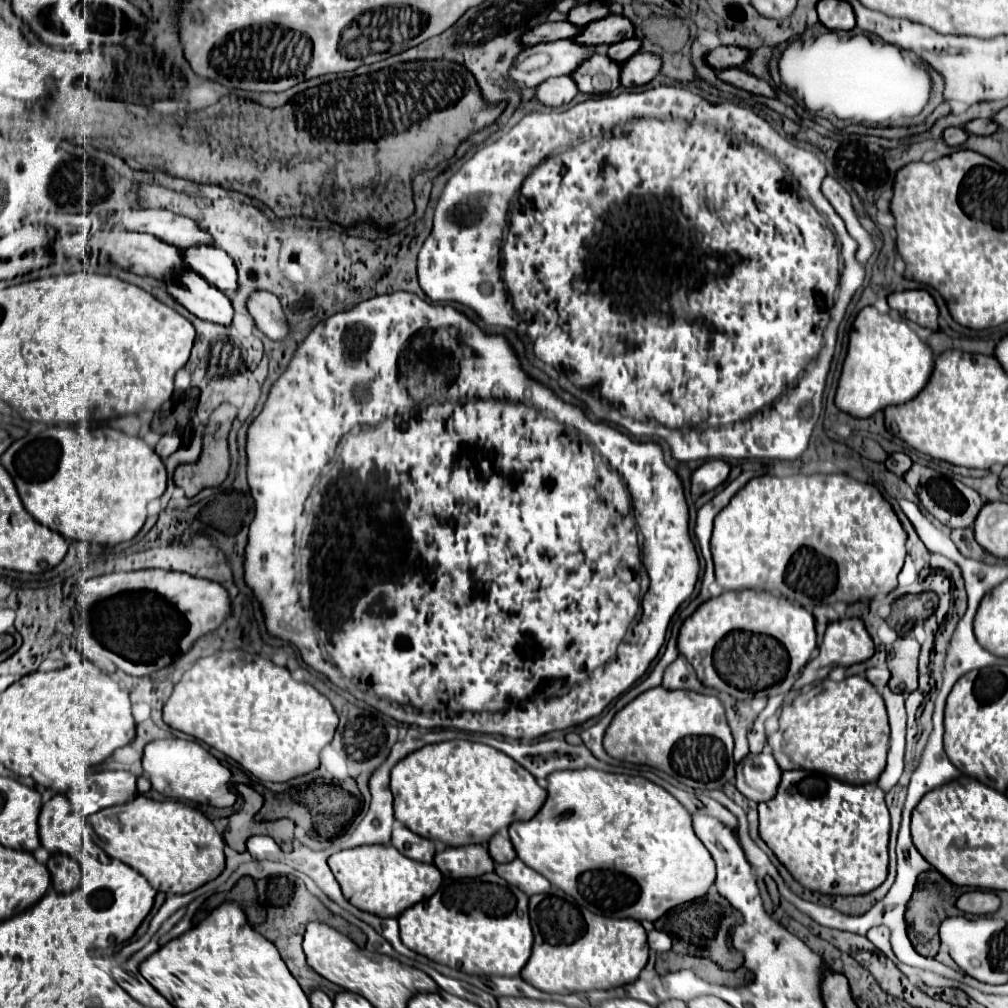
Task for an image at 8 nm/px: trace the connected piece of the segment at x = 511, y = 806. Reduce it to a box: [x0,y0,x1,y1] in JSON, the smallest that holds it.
[391,739,547,847]

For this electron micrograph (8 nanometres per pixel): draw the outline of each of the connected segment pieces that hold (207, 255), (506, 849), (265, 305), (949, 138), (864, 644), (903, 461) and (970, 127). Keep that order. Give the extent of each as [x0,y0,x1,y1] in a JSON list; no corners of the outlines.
[[185,247,237,291],[489,833,515,863],[249,291,289,341],[943,127,969,147],[795,617,875,689],[885,453,911,477],[965,119,999,135]]

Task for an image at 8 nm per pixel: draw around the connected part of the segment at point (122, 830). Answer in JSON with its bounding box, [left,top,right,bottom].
[89,797,225,893]

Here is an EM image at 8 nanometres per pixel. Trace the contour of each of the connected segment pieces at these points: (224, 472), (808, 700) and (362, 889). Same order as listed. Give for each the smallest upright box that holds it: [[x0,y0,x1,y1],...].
[[175,403,237,497],[769,677,889,785],[329,845,443,917]]

